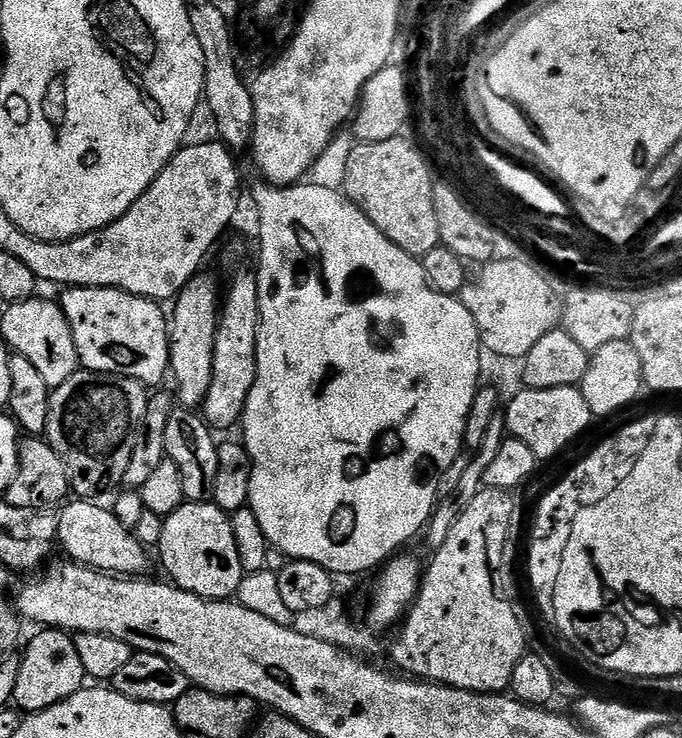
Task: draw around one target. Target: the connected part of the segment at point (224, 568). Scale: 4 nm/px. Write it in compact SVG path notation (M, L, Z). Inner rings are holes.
M185 502L178 510L163 517L158 551L168 571L167 579L177 588L201 596L203 600L232 600L246 575L238 558L238 546L234 542L229 513L222 511L215 502Z

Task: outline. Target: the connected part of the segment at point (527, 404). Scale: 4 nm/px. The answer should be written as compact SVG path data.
M525 387L508 404L508 428L511 439L521 440L534 452L537 461L556 456L567 444L572 444L588 427L594 417L579 387L538 390Z

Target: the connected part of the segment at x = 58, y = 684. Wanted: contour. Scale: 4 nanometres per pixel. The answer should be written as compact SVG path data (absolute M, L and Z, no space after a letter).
M45 627L23 649L24 657L16 668L16 685L12 691L12 700L21 713L31 714L41 712L85 687L86 677L82 658L78 658L76 641L69 633L58 629Z

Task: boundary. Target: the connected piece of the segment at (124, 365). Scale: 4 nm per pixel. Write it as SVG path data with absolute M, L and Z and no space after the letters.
M70 288L63 293L64 297L59 297L58 303L63 308L66 318L70 322L70 330L74 334L74 346L80 355L80 363L87 371L105 372L108 376L125 376L131 380L137 380L139 384L153 386L159 382L163 376L167 377L170 372L168 362L168 326L169 321L166 319L166 312L163 312L161 305L154 300L147 300L145 296L135 296L129 292L123 292L117 288Z

